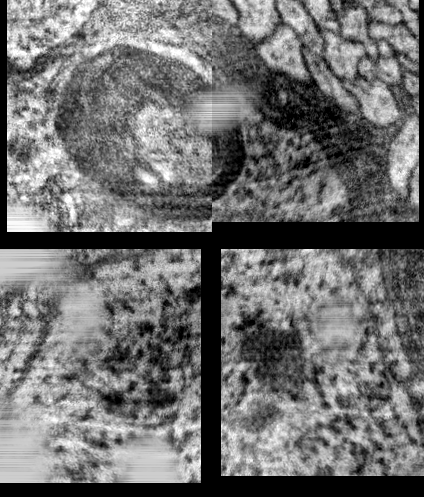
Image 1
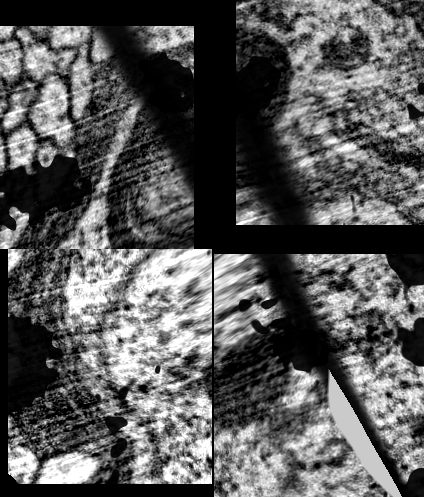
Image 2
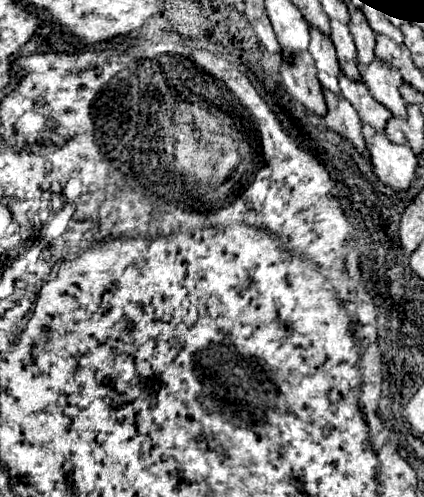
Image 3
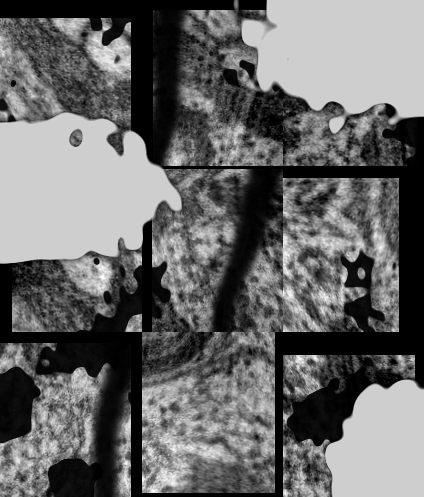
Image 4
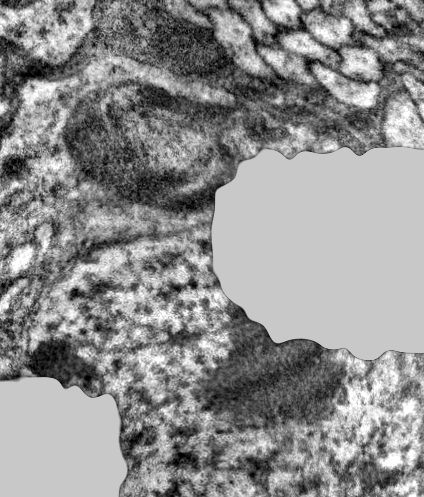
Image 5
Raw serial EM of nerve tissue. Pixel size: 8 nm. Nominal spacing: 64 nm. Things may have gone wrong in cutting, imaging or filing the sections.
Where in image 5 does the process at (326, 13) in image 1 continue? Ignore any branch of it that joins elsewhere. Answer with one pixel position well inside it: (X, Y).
(278, 4)

